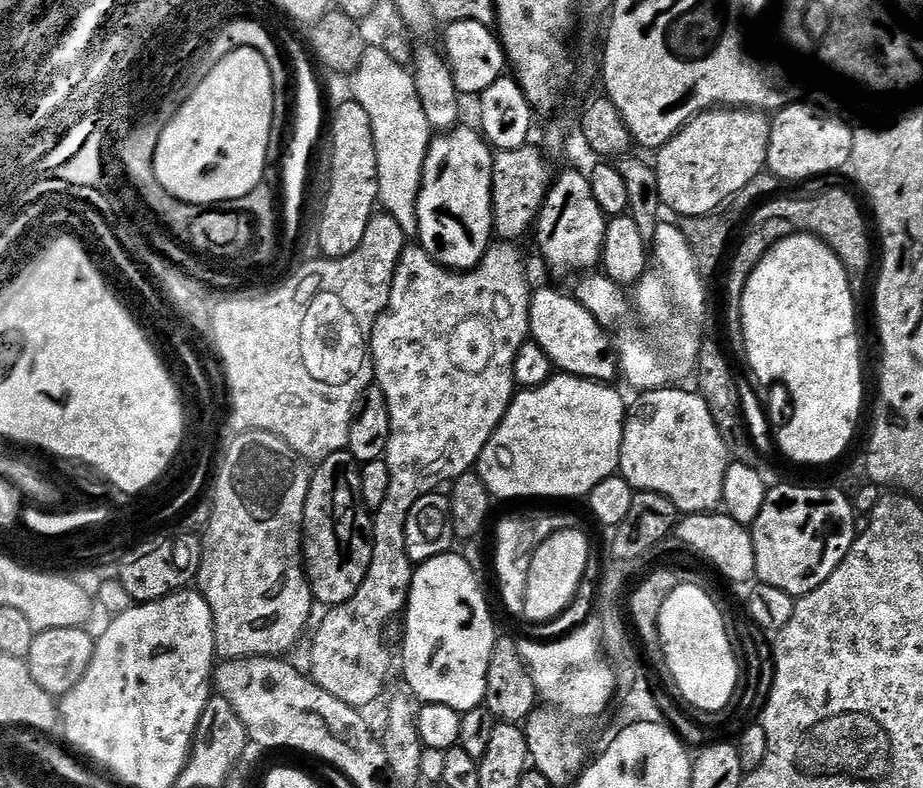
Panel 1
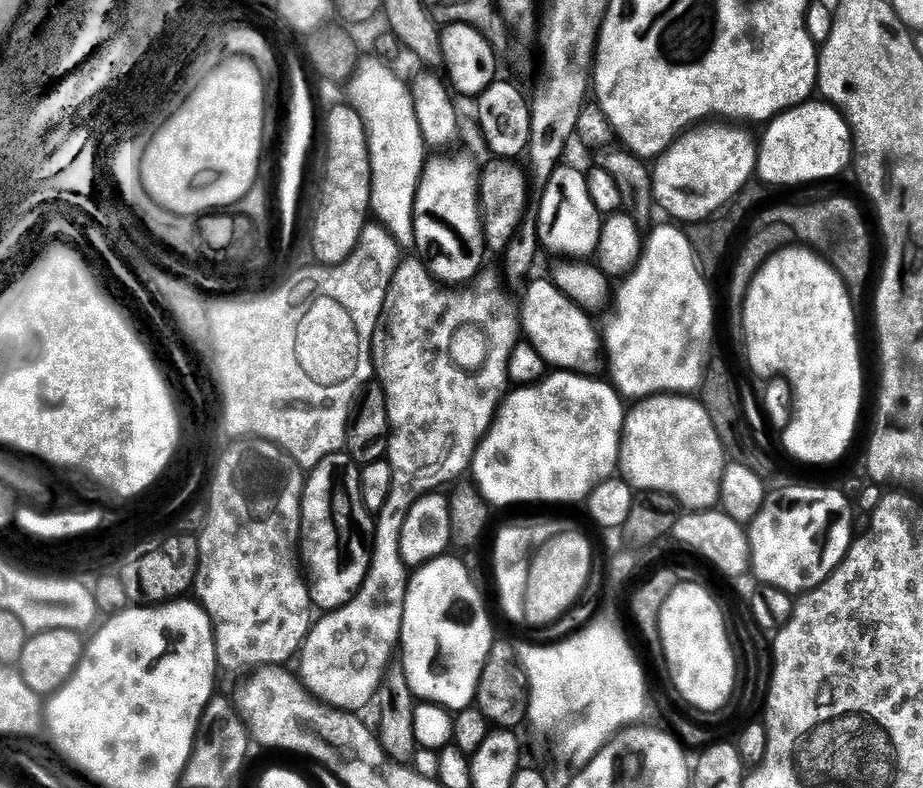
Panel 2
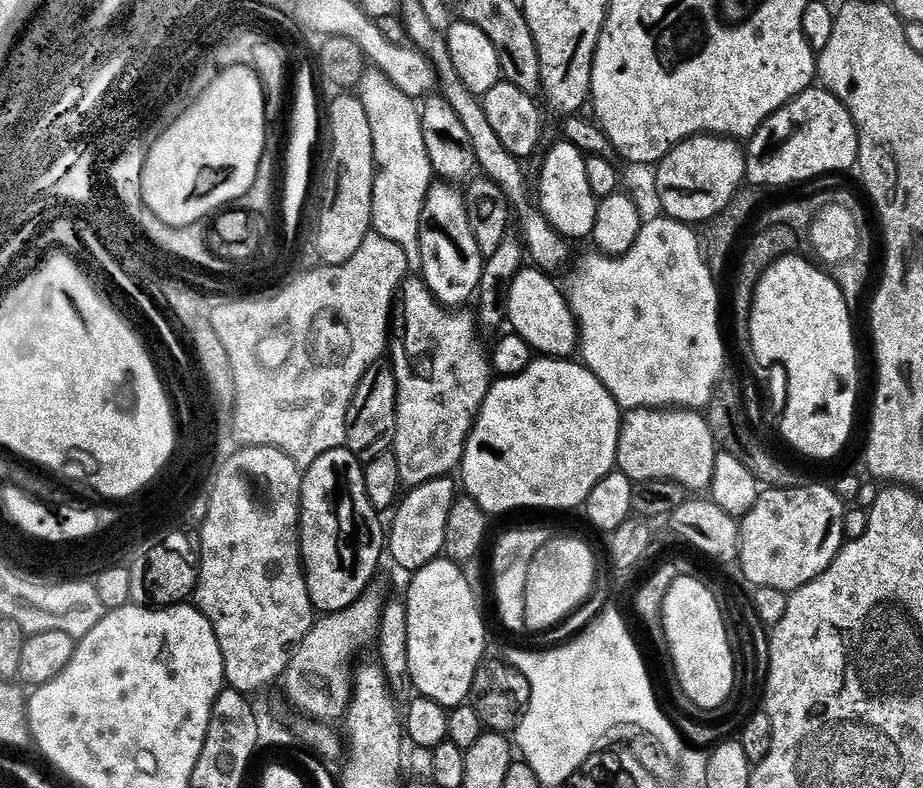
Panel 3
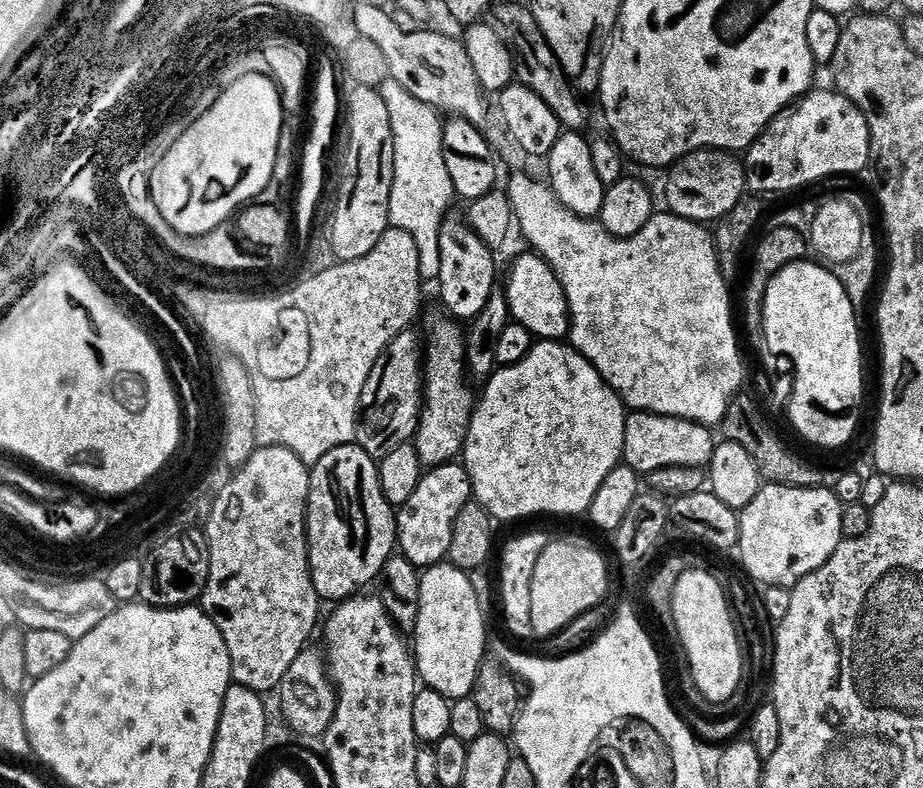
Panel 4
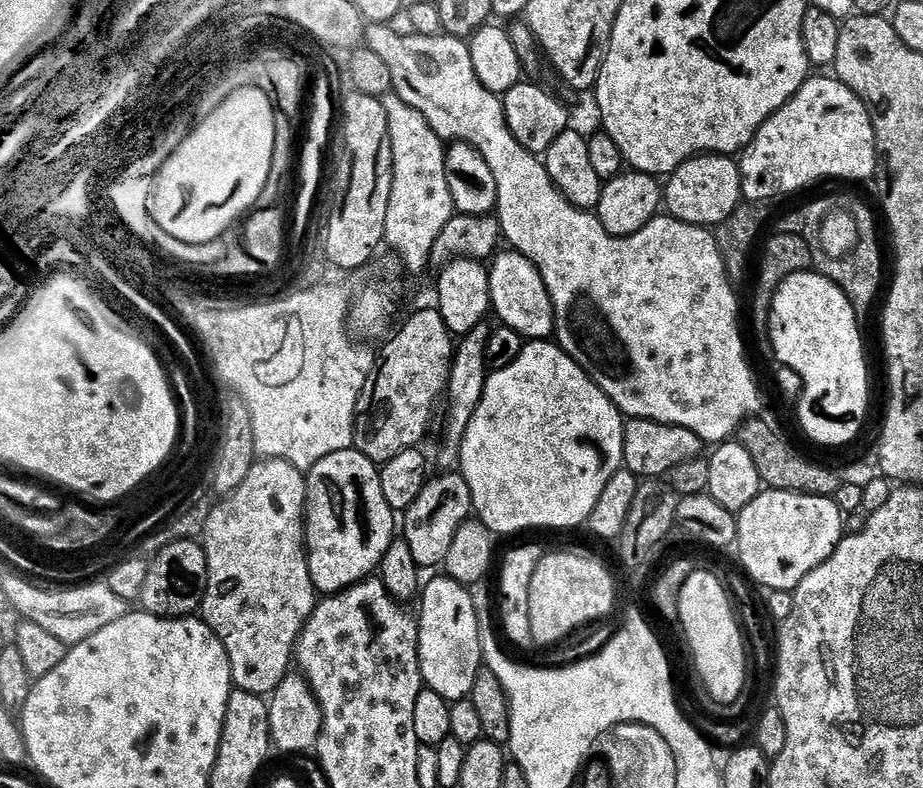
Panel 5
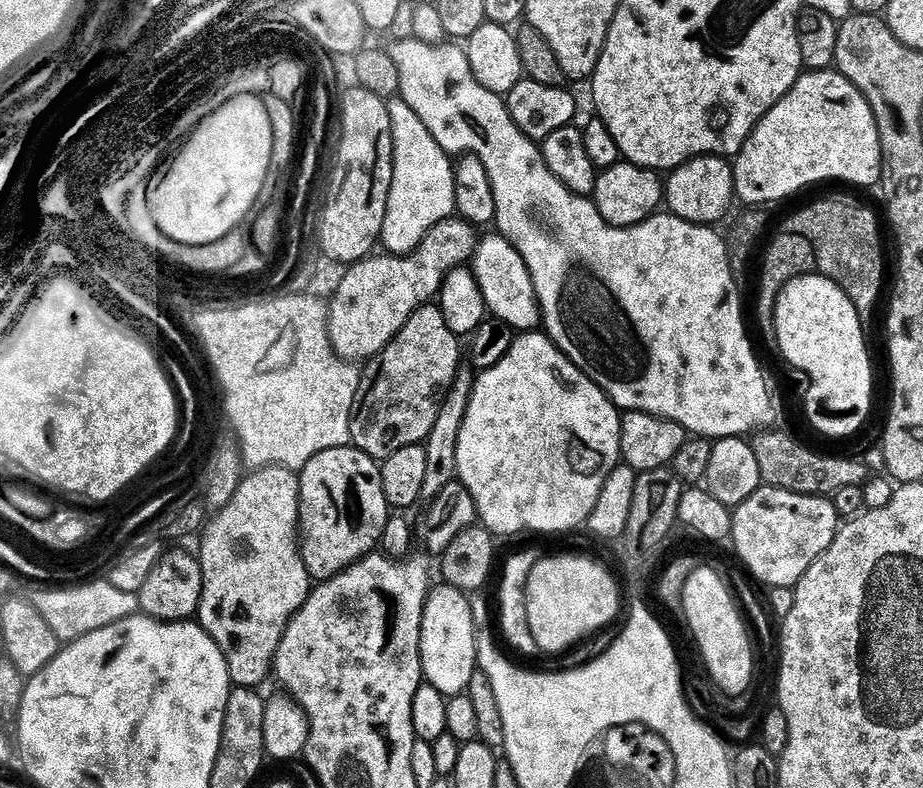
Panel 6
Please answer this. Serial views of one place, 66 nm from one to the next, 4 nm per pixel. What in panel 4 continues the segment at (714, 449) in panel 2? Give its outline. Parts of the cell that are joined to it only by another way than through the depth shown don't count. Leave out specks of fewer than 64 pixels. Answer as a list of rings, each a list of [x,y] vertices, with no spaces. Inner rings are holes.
[[[649,412],[629,415],[624,426],[623,463],[638,474],[647,474],[663,468],[703,469],[703,464],[707,465],[714,455],[712,436],[708,432],[711,431],[705,425],[696,424],[693,420],[683,420],[677,416],[658,416]]]

